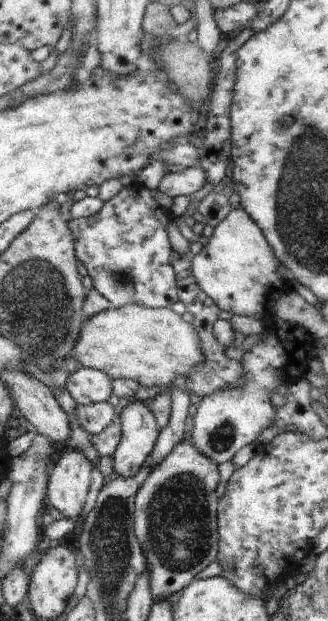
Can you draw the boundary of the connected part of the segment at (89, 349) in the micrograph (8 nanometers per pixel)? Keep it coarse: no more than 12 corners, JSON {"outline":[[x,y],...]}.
{"outline":[[129,304],[86,320],[73,356],[165,388],[203,362],[191,323]]}

